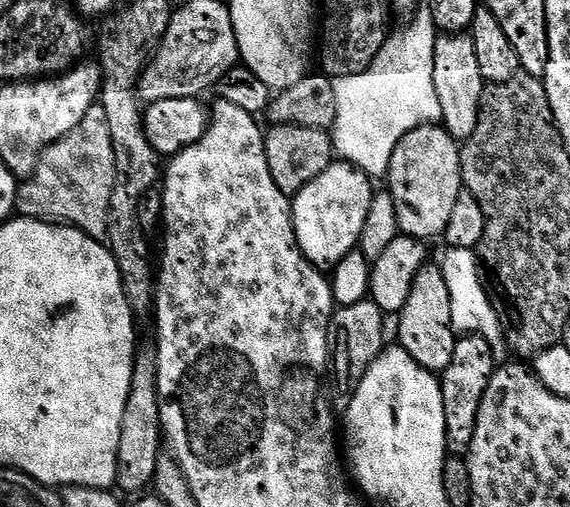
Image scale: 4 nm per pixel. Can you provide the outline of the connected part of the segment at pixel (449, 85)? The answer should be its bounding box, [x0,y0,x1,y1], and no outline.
[435,33,487,141]

